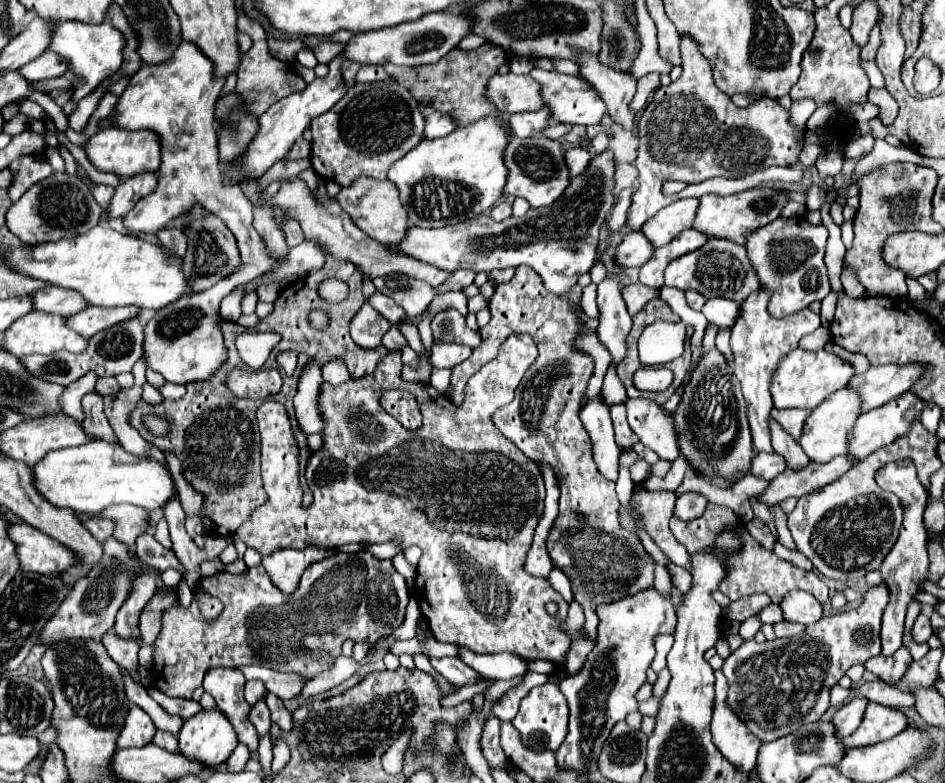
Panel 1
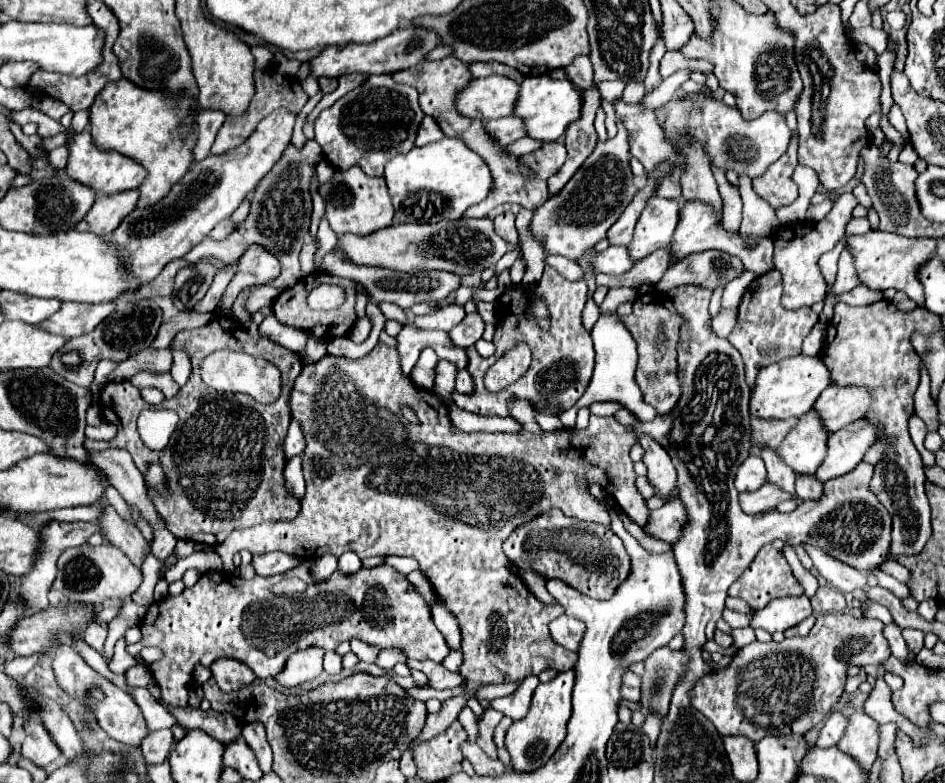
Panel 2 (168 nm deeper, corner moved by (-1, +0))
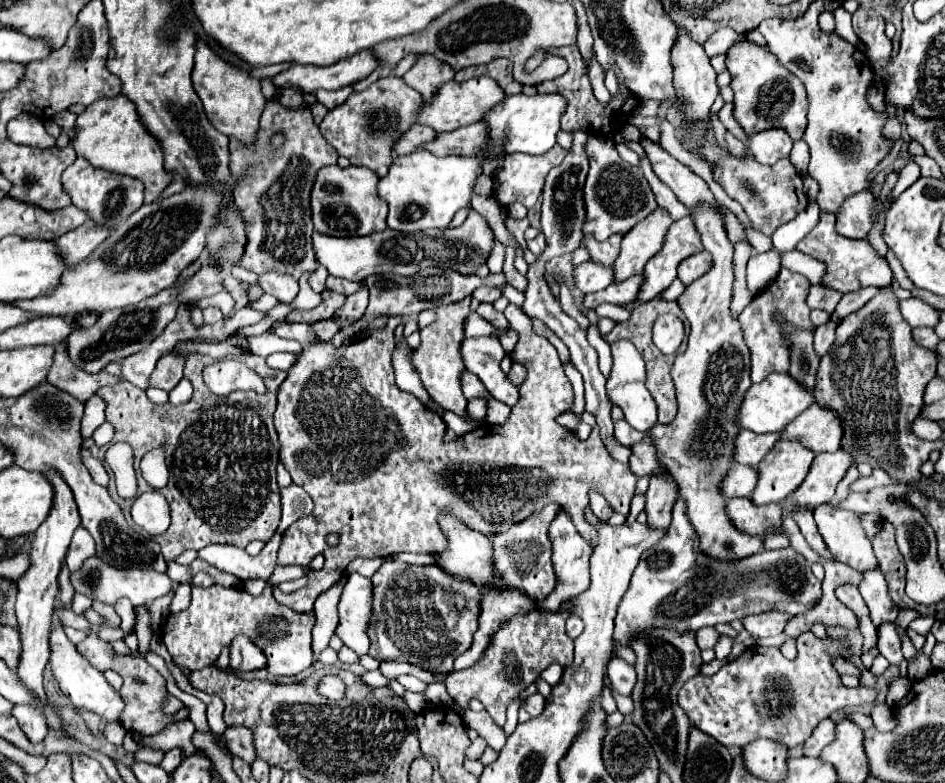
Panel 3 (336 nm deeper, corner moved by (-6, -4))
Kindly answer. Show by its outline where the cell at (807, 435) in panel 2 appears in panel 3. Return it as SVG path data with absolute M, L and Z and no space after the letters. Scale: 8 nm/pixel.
M779 440L775 444L775 448L765 456L765 460L761 460L761 464L757 466L759 472L759 482L755 492L751 494L755 504L769 504L769 502L781 502L787 496L791 496L805 480L805 476L809 474L809 468L813 464L813 450L805 448L799 440Z

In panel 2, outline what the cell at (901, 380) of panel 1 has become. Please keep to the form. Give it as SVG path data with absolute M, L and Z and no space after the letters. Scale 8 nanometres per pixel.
M830 384L820 394L820 400L816 400L814 410L818 412L820 422L824 422L824 428L828 432L836 432L842 426L860 420L860 416L866 414L870 404L872 404L872 394L866 388L858 386L842 388Z

